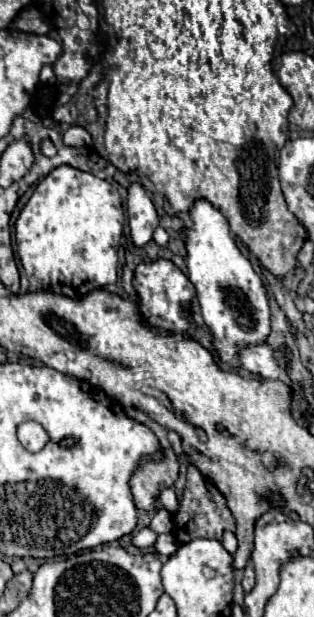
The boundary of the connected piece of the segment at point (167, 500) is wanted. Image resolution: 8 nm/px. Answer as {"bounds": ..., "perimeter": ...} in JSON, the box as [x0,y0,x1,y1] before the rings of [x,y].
{"bounds":[158,487,178,513],"perimeter":[[[166,487],[166,489],[160,491],[158,505],[164,507],[164,509],[168,509],[170,513],[176,513],[178,511],[178,497],[176,497],[176,493],[174,493],[172,487]]]}

